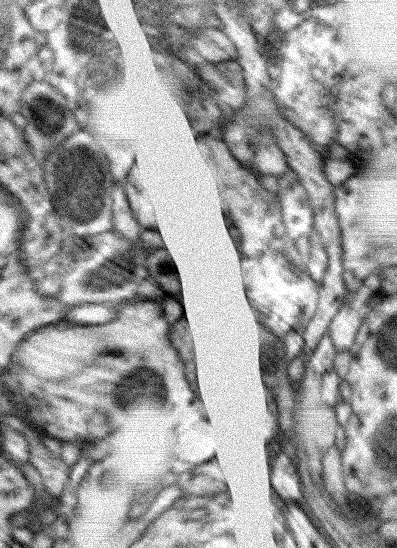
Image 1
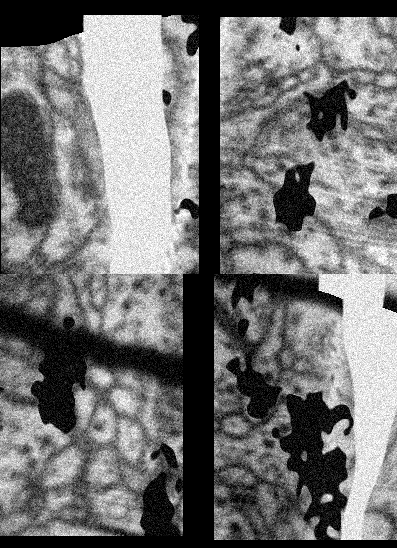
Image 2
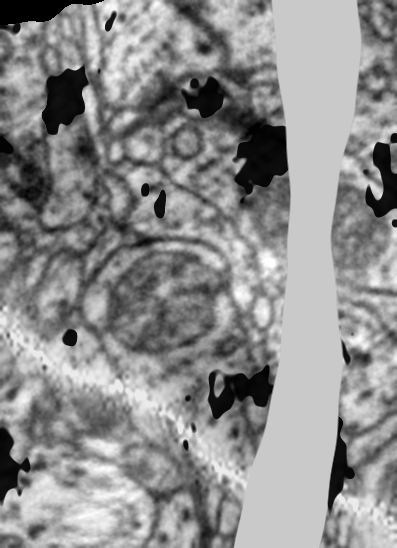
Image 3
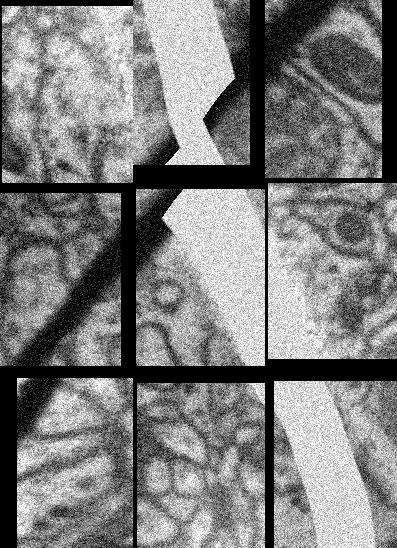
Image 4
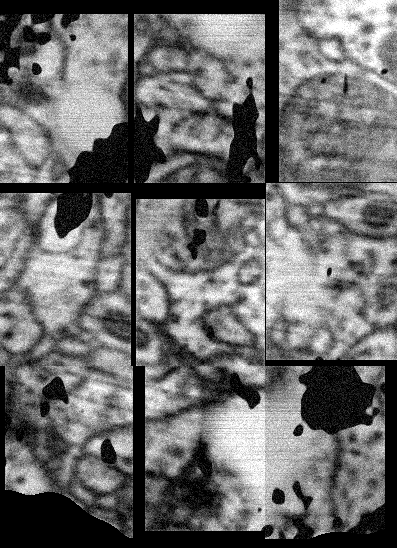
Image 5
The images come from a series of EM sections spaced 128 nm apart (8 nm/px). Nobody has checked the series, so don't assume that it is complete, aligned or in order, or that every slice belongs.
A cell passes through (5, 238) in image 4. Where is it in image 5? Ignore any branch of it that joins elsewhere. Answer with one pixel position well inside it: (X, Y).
(0, 154)

